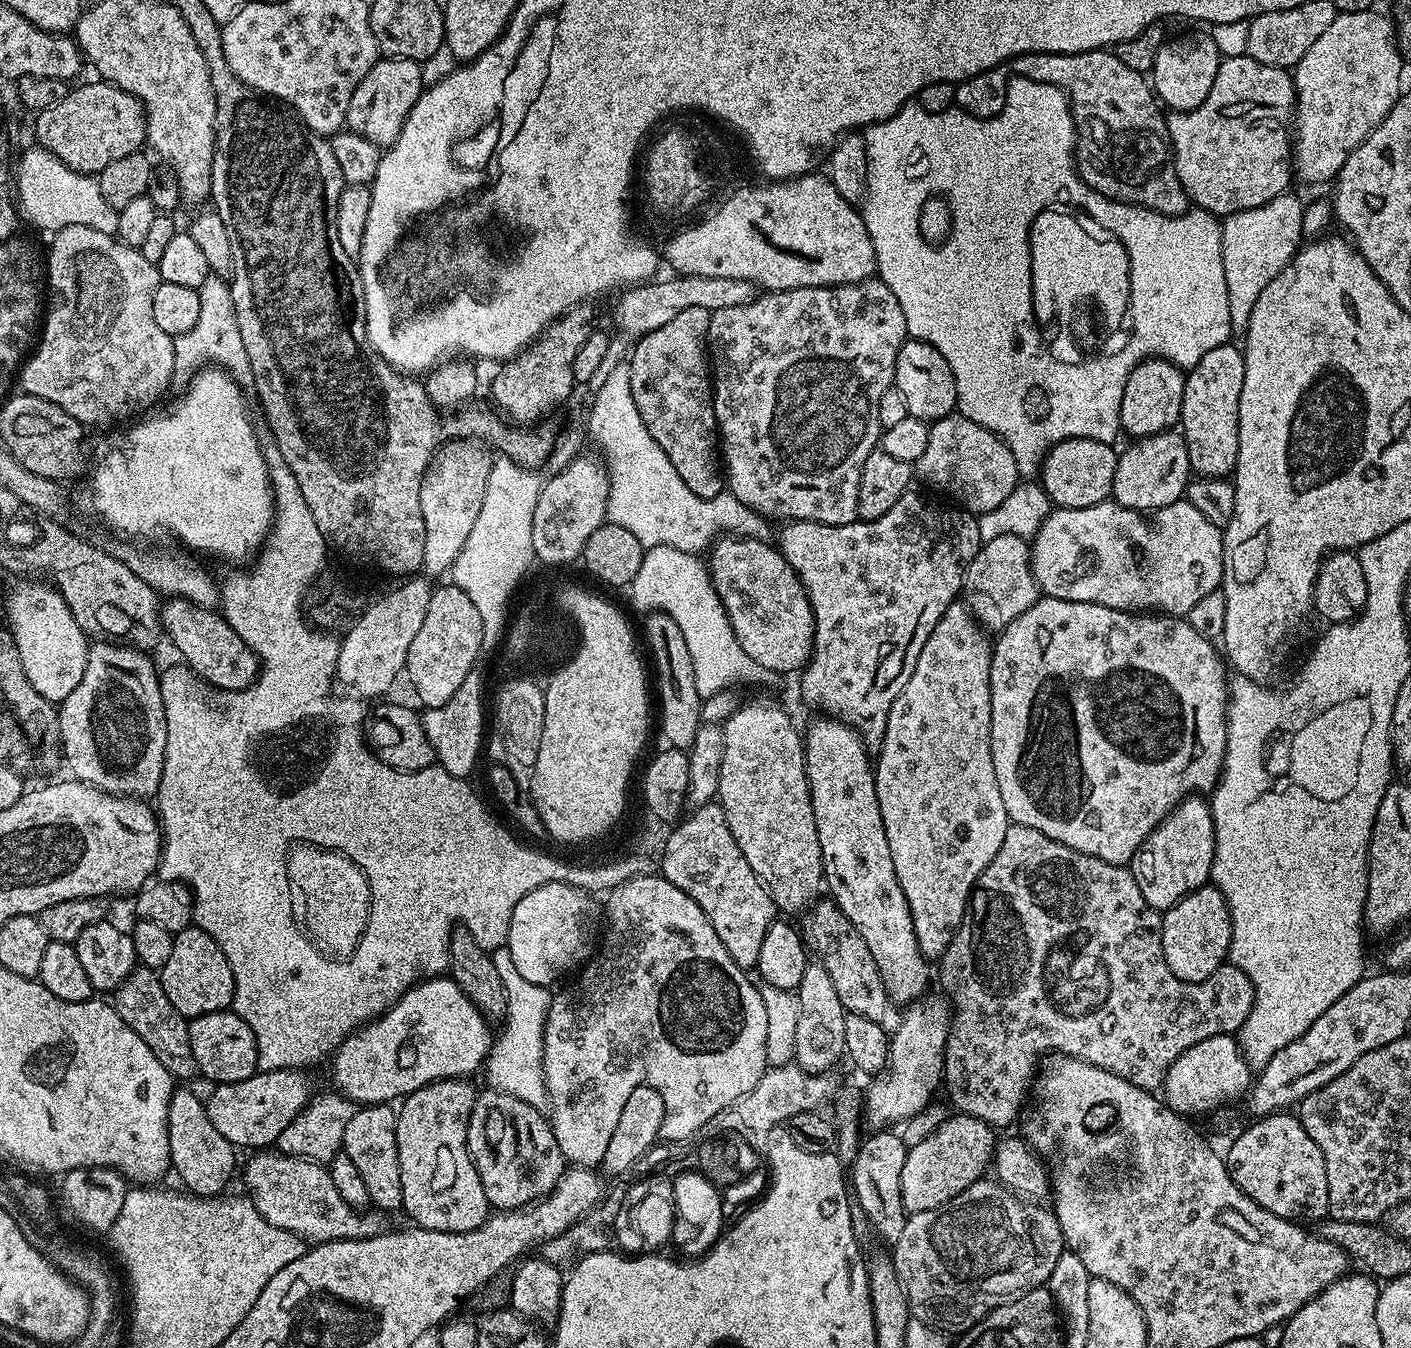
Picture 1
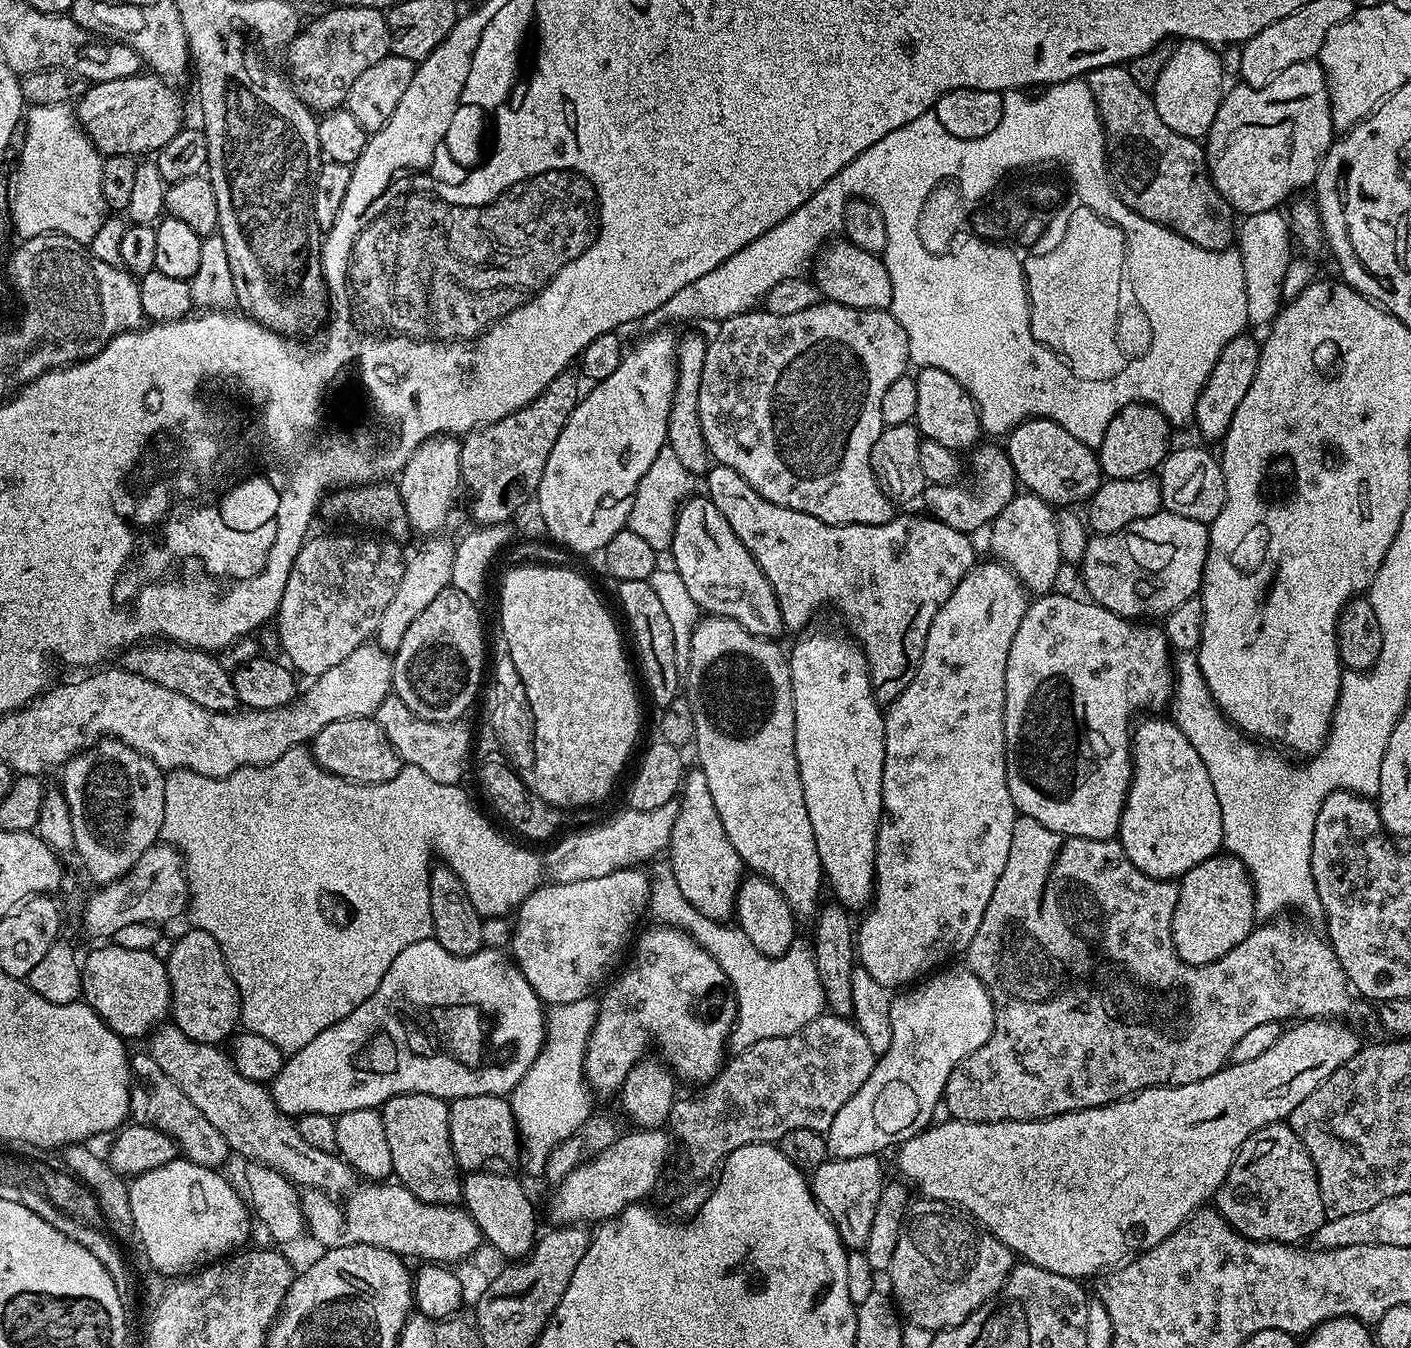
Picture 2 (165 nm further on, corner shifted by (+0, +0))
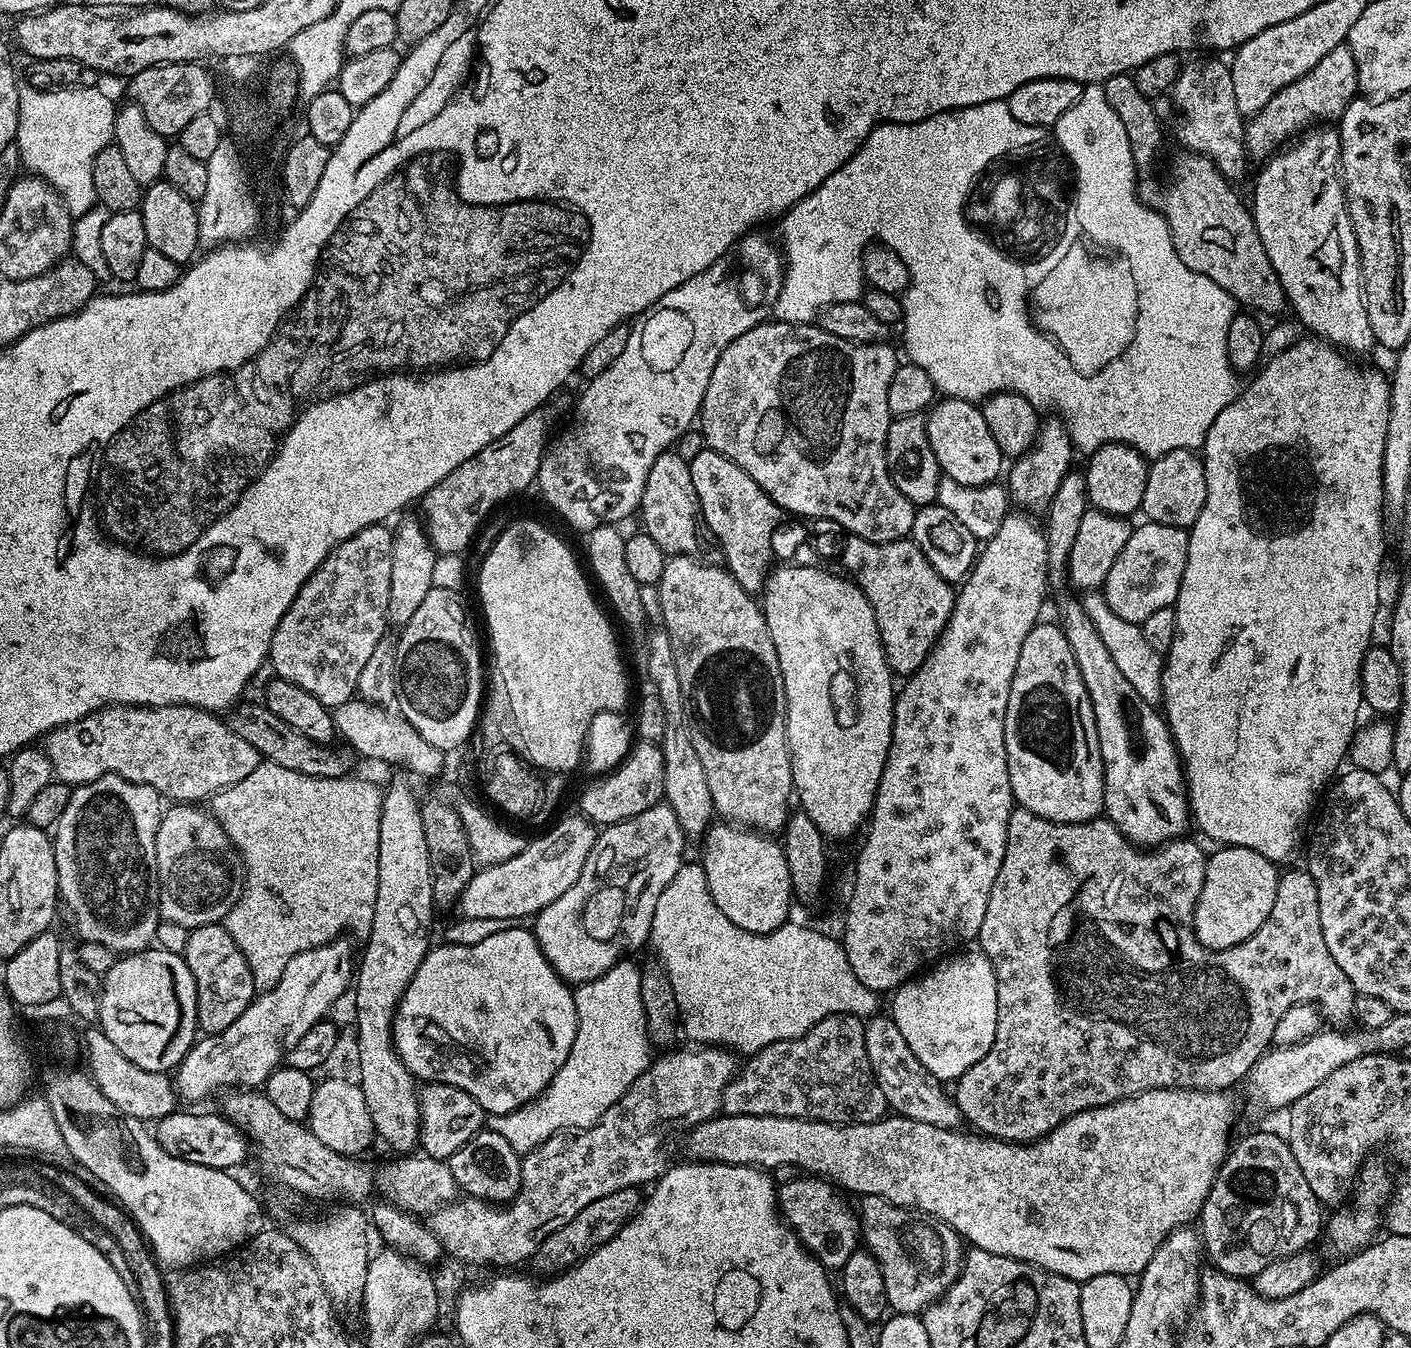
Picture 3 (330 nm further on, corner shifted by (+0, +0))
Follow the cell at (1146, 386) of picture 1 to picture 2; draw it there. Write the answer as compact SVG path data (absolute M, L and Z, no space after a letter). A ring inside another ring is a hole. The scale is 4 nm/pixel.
M1131 404L1118 410L1118 414L1110 418L1110 426L1106 426L1106 434L1098 449L1101 473L1109 480L1125 480L1155 473L1168 456L1173 443L1168 424L1169 417L1162 415L1153 404Z

